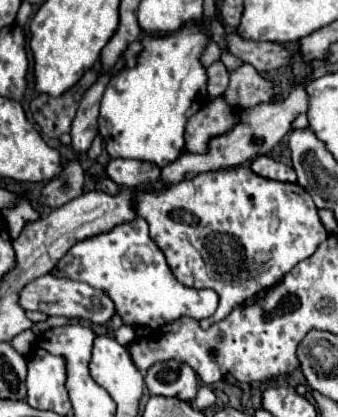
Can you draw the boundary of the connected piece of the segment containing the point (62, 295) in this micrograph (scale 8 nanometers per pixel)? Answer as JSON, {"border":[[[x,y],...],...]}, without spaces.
{"border":[[[44,275],[34,279],[32,283],[28,283],[22,291],[20,291],[20,305],[26,311],[40,311],[44,315],[60,315],[60,317],[68,317],[68,319],[82,319],[94,325],[106,325],[116,309],[112,299],[98,289],[92,289],[90,285],[82,283],[82,281],[72,281],[72,279],[60,279],[54,275]]]}

